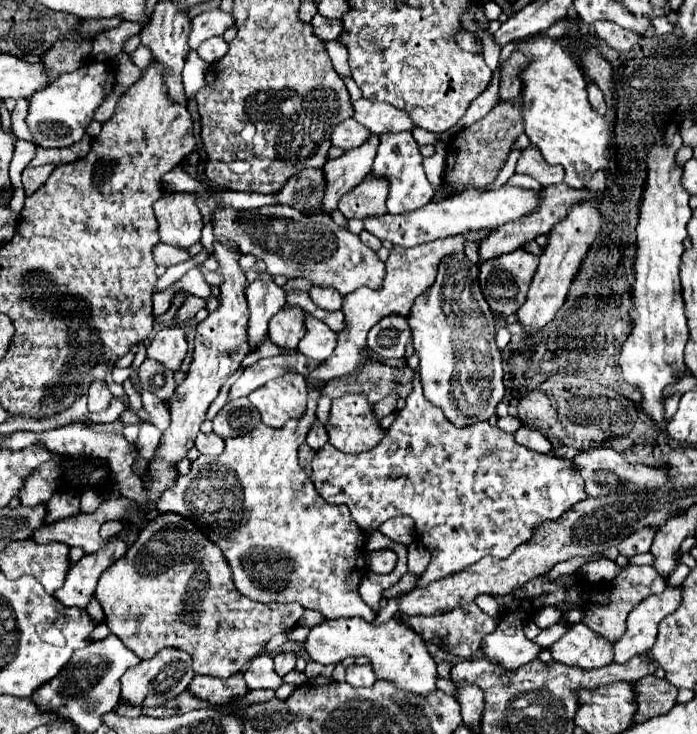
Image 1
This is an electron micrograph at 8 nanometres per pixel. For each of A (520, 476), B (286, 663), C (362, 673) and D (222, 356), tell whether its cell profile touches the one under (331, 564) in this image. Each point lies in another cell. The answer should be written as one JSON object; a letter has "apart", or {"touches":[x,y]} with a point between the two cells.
{"A":{"touches":[336,504]},"B":"apart","C":"apart","D":{"touches":[164,490]}}

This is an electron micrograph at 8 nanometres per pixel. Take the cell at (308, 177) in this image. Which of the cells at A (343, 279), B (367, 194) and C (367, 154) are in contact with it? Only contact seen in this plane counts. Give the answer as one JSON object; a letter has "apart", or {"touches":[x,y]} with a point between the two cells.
{"A":{"touches":[292,206]},"B":"apart","C":{"touches":[323,190]}}

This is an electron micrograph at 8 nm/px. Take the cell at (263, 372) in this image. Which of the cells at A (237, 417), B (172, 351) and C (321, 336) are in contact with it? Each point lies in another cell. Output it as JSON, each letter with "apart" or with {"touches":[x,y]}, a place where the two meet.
{"A":{"touches":[238,397]},"B":"apart","C":{"touches":[308,357]}}

